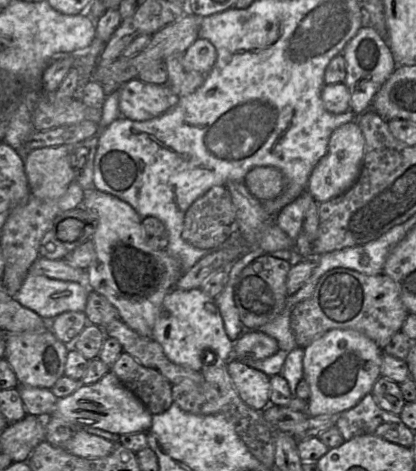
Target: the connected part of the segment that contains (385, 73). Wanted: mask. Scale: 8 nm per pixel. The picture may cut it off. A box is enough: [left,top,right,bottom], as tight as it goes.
[342,25,398,116]

